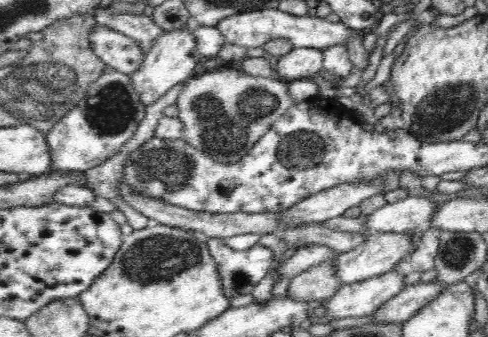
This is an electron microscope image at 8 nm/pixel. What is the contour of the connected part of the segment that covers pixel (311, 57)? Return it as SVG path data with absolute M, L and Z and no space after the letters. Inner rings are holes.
M294 48L287 55L277 58L276 71L286 81L295 79L310 79L320 73L324 55L321 50L314 48Z

